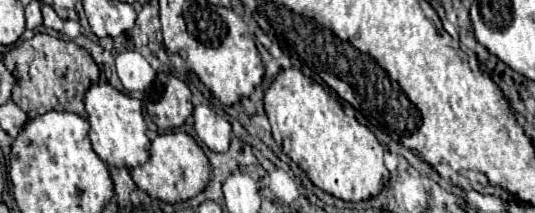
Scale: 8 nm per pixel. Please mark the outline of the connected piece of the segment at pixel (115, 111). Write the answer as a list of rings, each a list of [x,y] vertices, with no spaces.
[[[95,83],[89,87],[85,95],[85,109],[89,115],[89,139],[93,151],[109,165],[109,167],[123,167],[135,169],[149,159],[151,141],[147,137],[147,123],[143,119],[143,105],[141,101],[113,89],[109,83]]]

